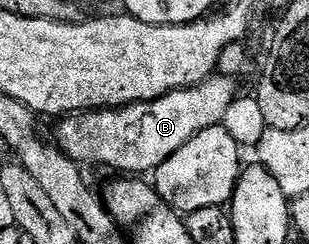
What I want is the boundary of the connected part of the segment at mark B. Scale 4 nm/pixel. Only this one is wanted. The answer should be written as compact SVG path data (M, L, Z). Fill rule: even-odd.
M215 75L198 85L187 89L177 89L171 93L165 93L155 101L141 101L135 105L124 105L121 109L92 109L88 113L72 113L63 116L57 122L58 138L56 144L62 152L69 155L73 161L90 165L107 165L110 169L118 169L122 175L150 175L159 169L188 139L200 135L213 125L221 125L228 107L232 107L235 97L239 96L239 82L232 77Z

